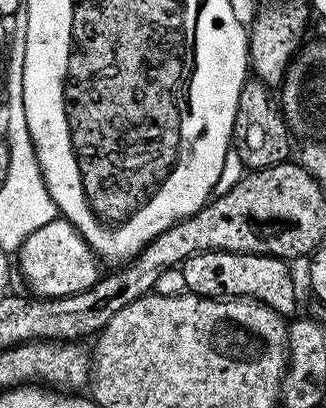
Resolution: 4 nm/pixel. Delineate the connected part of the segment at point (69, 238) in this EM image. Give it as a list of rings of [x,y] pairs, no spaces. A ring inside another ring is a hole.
[[[65,219],[44,223],[44,227],[32,231],[17,250],[16,265],[17,268],[18,265],[22,268],[23,279],[30,284],[30,289],[34,292],[31,294],[42,299],[76,295],[90,289],[100,280],[99,258],[94,256],[90,244],[78,234],[74,224]]]

